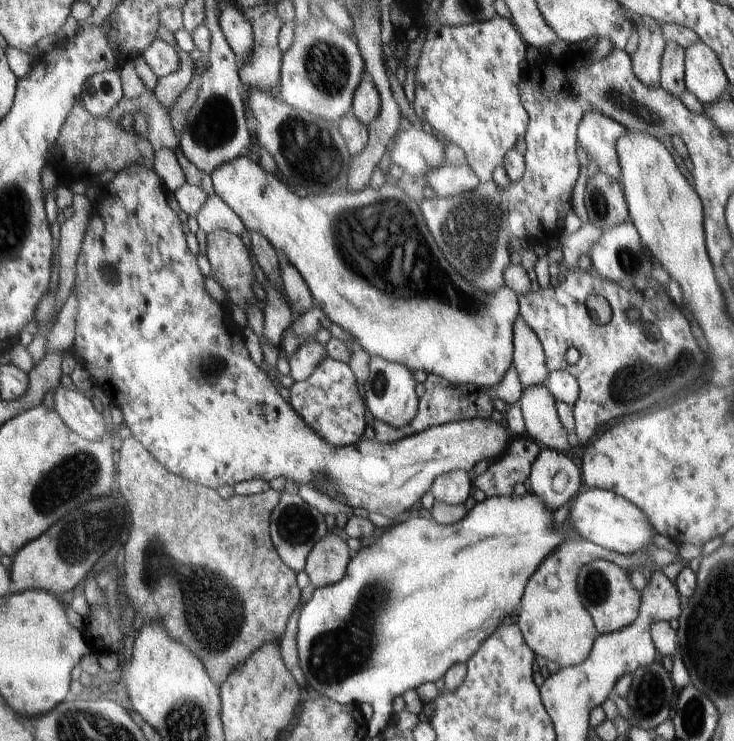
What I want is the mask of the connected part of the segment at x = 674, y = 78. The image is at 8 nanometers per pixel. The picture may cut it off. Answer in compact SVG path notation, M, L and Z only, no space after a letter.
M676 42L667 43L661 62L660 87L672 96L679 97L687 89L684 80L685 58L685 49L682 46L678 46Z

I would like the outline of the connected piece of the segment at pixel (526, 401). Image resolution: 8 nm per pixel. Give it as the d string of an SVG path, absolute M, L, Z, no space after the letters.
M544 384L524 388L519 400L527 436L540 446L570 454L567 430L562 426L556 410L556 400Z

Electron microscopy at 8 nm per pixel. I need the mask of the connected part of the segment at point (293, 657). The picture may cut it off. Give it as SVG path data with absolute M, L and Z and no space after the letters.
M311 587L304 590L304 597L301 599L300 604L288 619L286 630L284 631L283 636L279 640L280 644L280 656L284 660L284 666L288 668L288 672L292 674L292 678L296 680L296 684L300 688L306 688L306 676L302 674L300 670L300 658L298 658L298 648L296 642L296 634L298 634L298 619L300 612L302 612L302 606L306 604L306 601L311 593Z

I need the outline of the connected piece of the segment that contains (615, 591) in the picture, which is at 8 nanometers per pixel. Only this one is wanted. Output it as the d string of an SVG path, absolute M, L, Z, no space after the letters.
M604 559L589 562L580 568L577 586L580 602L592 617L598 635L622 630L638 618L641 593L632 587L629 574L620 566Z

